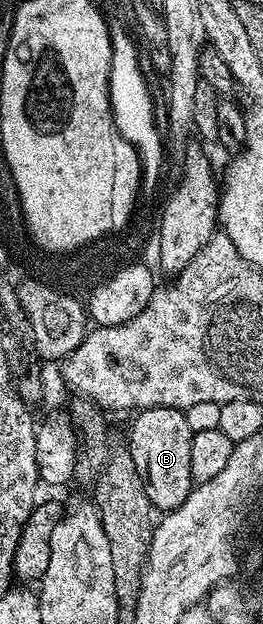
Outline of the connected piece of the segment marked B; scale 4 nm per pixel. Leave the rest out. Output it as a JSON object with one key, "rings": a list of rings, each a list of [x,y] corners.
{"rings":[[[143,409],[134,417],[137,418],[127,432],[127,444],[131,459],[135,459],[135,471],[139,471],[139,479],[143,479],[147,499],[151,499],[157,511],[178,509],[195,484],[191,475],[193,432],[187,427],[184,412],[179,409]]]}

